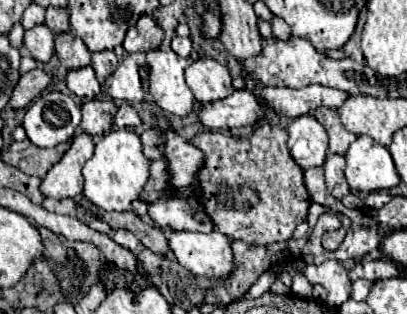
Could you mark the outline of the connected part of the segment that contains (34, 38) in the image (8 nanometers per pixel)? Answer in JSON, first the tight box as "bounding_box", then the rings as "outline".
{"bounding_box":[23,24,55,62],"outline":[[[39,24],[31,30],[25,30],[23,46],[37,62],[47,62],[53,54],[53,38],[55,34],[45,24]]]}

